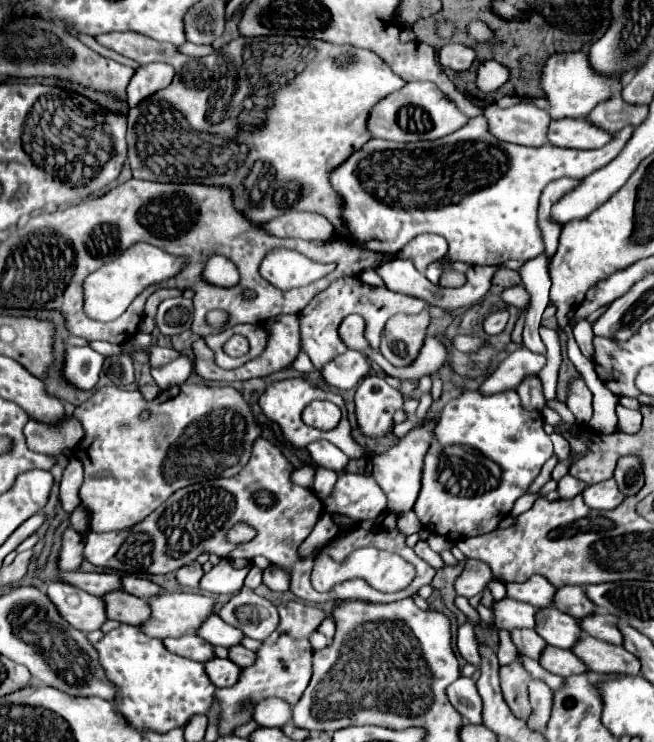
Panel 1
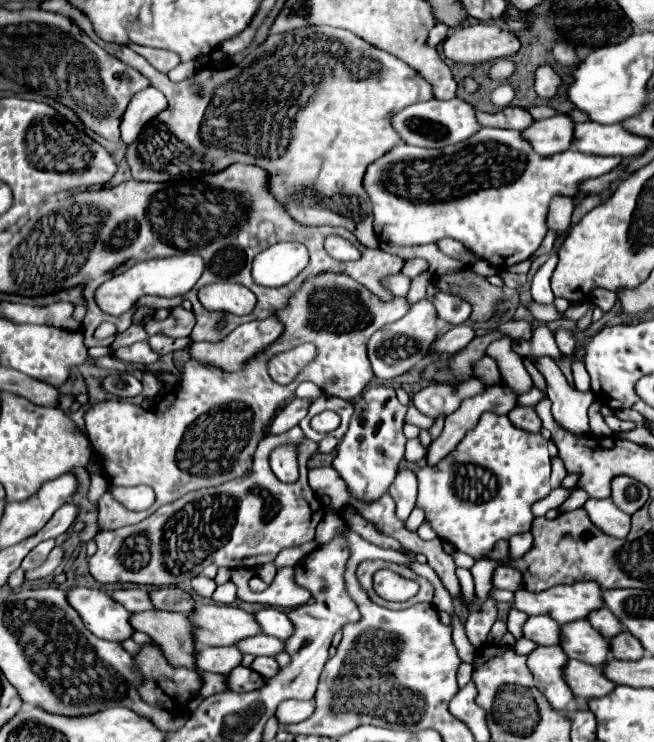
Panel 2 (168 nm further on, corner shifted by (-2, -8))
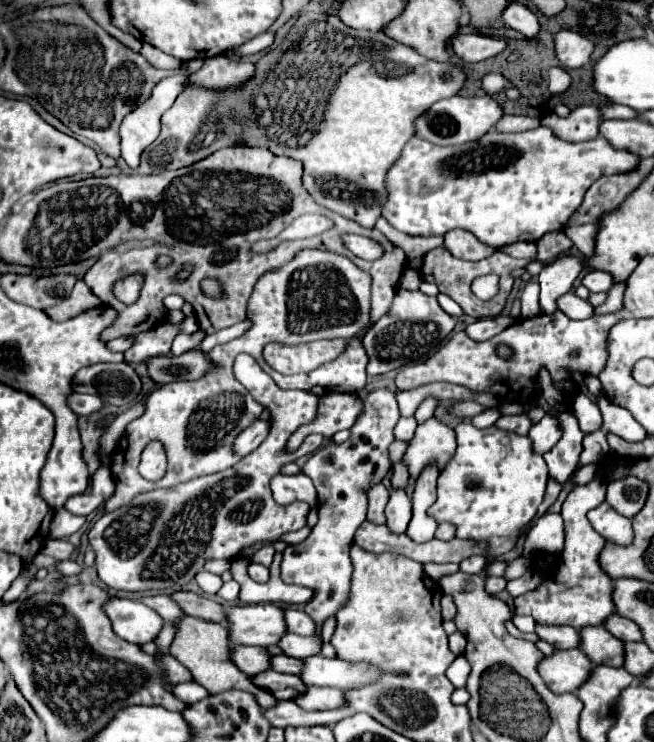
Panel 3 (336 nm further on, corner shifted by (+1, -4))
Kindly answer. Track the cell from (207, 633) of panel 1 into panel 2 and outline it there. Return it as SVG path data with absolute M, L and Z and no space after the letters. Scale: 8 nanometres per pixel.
M252 636L252 640L244 640L244 644L238 644L244 648L244 654L254 654L254 656L276 656L284 652L284 640L274 638L274 636Z

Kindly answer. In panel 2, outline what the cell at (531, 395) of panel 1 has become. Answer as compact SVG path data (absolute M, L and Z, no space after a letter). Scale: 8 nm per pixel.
M532 406L530 408L514 408L512 412L508 412L508 418L510 418L510 422L516 428L526 430L526 432L532 432L532 434L540 432L540 428L542 428L540 418L536 416L536 412L534 412Z

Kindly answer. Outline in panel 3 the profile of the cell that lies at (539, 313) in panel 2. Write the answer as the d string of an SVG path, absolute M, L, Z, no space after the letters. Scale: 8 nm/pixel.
M565 294L561 296L561 300L557 300L557 308L561 312L565 312L565 316L569 318L589 318L593 316L593 306L587 300L581 300L575 294Z

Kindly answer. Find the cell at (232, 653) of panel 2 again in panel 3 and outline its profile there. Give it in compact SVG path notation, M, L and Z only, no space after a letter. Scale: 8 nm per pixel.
M233 646L231 648L231 660L247 676L255 676L259 672L269 670L269 654L265 648Z

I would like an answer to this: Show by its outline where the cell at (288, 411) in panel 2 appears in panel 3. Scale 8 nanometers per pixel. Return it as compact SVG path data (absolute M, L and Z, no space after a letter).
M259 418L237 436L237 440L233 442L233 450L239 456L247 456L267 438L267 434L269 434L269 418Z

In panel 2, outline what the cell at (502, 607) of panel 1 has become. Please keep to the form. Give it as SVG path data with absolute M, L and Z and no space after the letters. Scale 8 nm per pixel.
M530 616L524 624L524 636L542 646L554 646L560 644L560 624L550 616Z

